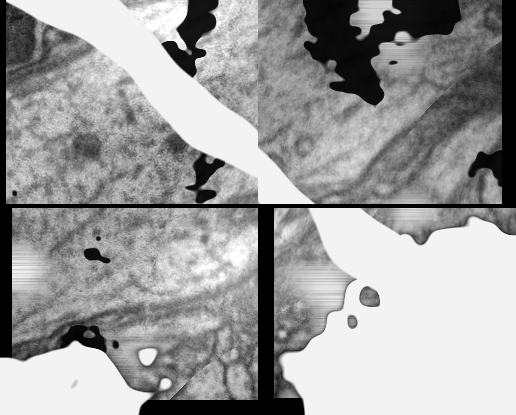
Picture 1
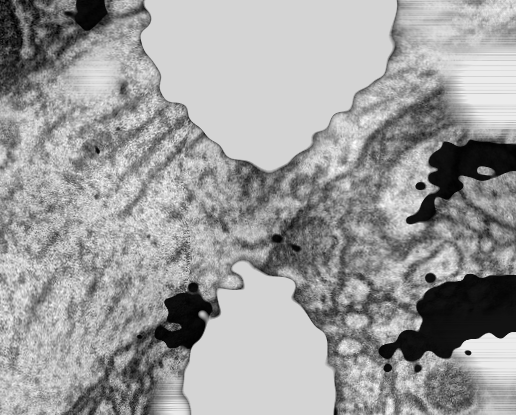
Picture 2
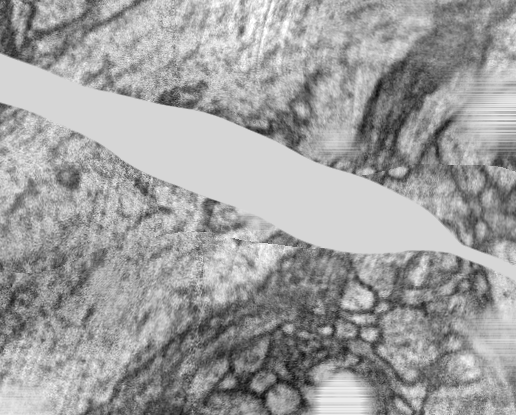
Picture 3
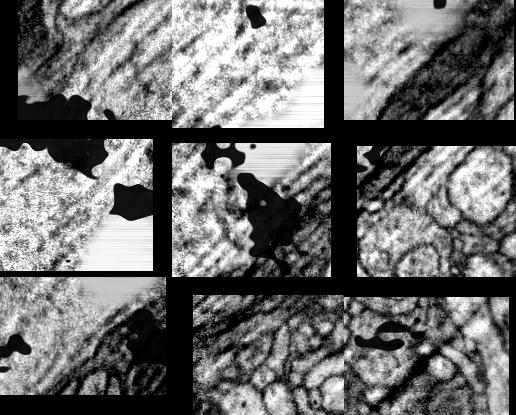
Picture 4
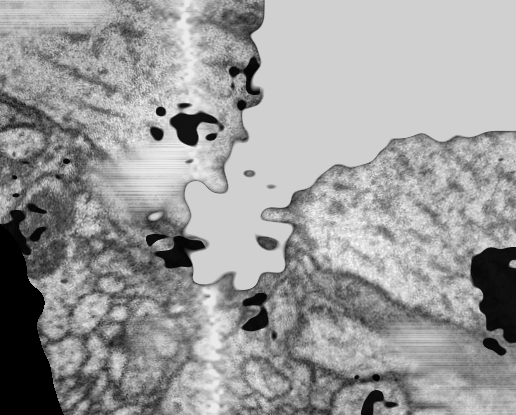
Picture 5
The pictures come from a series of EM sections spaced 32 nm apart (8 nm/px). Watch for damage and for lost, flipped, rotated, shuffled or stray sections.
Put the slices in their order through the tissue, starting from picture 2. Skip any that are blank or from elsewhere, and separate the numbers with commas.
2, 5, 1, 4, 3

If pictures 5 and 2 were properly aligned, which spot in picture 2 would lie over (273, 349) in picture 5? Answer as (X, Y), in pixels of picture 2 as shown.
(403, 250)

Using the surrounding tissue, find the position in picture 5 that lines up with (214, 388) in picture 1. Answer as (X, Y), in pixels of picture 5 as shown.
(65, 295)

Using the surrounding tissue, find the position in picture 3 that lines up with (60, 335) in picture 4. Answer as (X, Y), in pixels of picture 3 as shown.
(79, 379)

